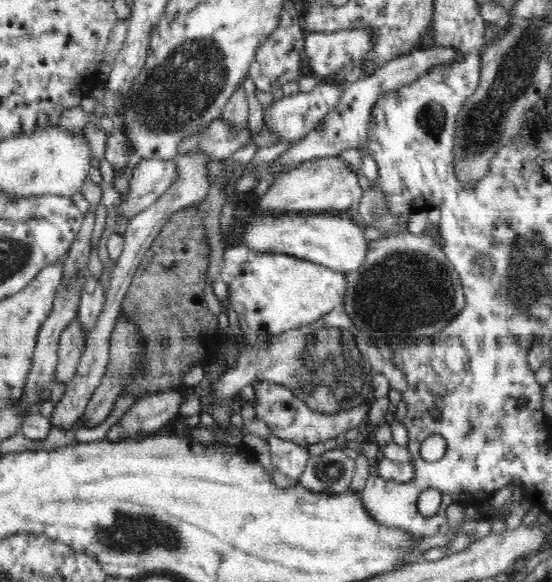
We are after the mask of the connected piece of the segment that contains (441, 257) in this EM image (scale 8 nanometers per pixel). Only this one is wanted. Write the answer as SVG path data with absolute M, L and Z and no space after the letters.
M403 231L386 238L368 240L367 249L363 265L355 271L345 273L347 289L342 305L355 321L357 329L363 331L365 337L369 337L371 345L404 348L412 346L419 339L433 339L463 309L466 299L459 274L446 258L433 231L419 235Z

